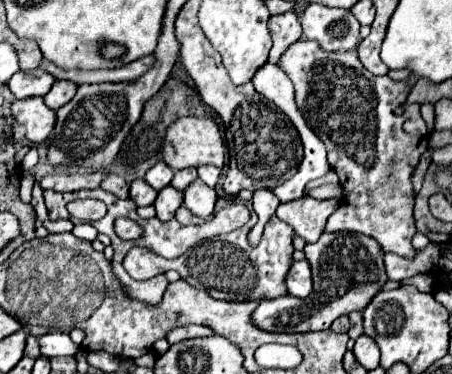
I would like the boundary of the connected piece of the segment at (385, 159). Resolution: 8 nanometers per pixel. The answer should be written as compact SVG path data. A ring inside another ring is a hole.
M297 40L283 52L277 66L289 76L295 86L295 102L307 120L307 126L323 140L327 148L327 160L337 172L345 190L343 204L329 216L325 232L359 232L375 238L385 252L395 252L403 258L415 258L417 250L411 246L411 238L417 234L413 206L415 192L411 186L411 172L419 162L421 152L427 146L427 128L421 118L419 106L407 106L403 114L395 114L395 108L403 106L409 94L409 80L395 82L389 76L373 76L359 62L357 50L349 52L325 52L313 40Z

